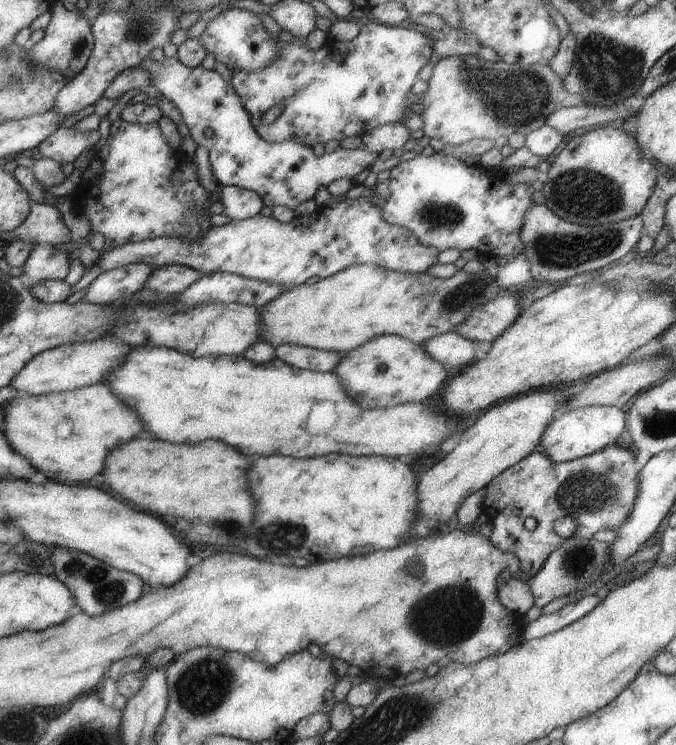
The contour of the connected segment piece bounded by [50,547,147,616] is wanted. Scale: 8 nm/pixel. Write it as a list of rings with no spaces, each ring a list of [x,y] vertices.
[[[52,547],[50,562],[54,566],[55,577],[62,584],[68,586],[82,612],[92,616],[122,608],[124,605],[138,600],[147,589],[140,576],[132,574],[132,572],[118,570],[118,568],[107,565],[105,562],[77,550]]]

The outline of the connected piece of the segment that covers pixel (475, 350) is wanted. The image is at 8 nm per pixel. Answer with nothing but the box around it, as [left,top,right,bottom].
[420,332,486,368]

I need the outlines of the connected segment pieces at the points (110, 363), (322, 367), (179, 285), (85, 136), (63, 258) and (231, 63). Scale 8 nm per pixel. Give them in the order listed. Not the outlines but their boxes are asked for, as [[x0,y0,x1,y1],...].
[[10,336,133,395],[274,344,342,372],[145,265,204,295],[38,127,100,166],[21,244,72,289],[199,8,278,71]]

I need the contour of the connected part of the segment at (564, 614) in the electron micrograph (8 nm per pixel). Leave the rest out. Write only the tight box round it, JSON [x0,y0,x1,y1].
[521,595,601,640]

